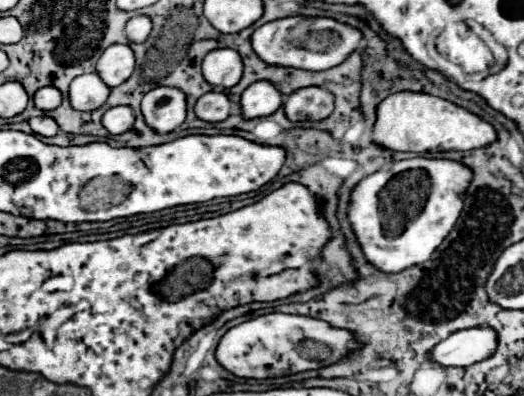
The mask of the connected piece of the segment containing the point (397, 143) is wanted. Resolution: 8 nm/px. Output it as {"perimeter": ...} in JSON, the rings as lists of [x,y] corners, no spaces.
{"perimeter":[[[393,93],[377,105],[377,121],[373,125],[373,143],[391,151],[411,151],[411,153],[439,153],[439,151],[467,151],[493,143],[497,139],[495,129],[457,107],[451,101],[433,97],[427,93]]]}

